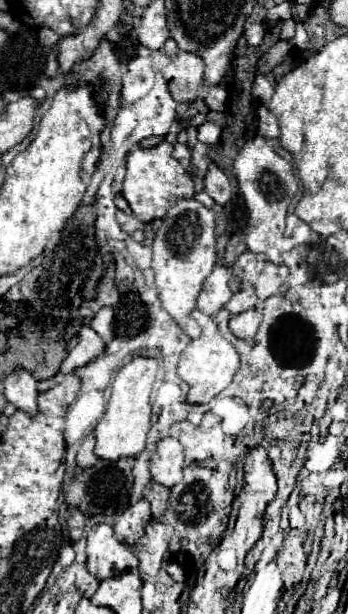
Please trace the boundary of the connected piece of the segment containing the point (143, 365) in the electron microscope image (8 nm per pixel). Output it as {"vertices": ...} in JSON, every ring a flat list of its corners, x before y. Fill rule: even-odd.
{"vertices":[[135,357,127,363,113,379,113,393,107,403,107,411,99,425,95,427,95,455,107,461,117,461,123,457,135,457,145,449,145,439,151,429,151,403,149,395,157,375,157,359]]}

